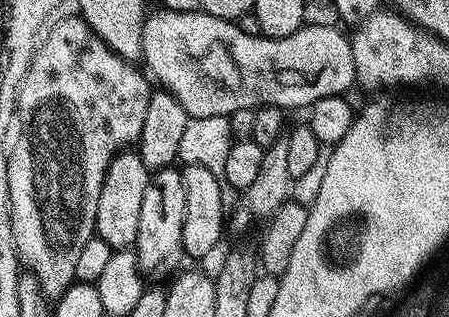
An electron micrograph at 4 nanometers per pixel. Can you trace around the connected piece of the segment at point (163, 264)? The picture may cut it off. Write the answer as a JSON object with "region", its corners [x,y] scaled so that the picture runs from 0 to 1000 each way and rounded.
{"region":[[[390,527],[343,536],[327,562],[323,628],[314,628],[314,716],[305,716],[305,754],[298,767],[310,801],[312,849],[388,864],[401,845],[396,836],[408,798],[410,703],[412,577],[405,543]]]}

